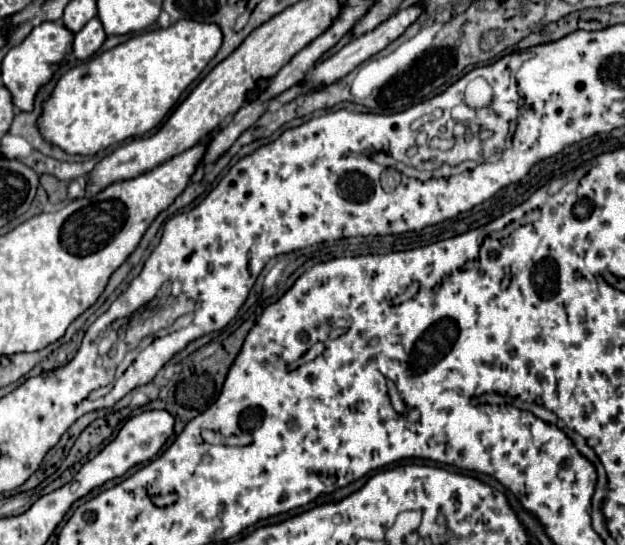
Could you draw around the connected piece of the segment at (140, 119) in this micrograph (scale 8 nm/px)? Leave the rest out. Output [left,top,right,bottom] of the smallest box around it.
[43,20,223,156]

